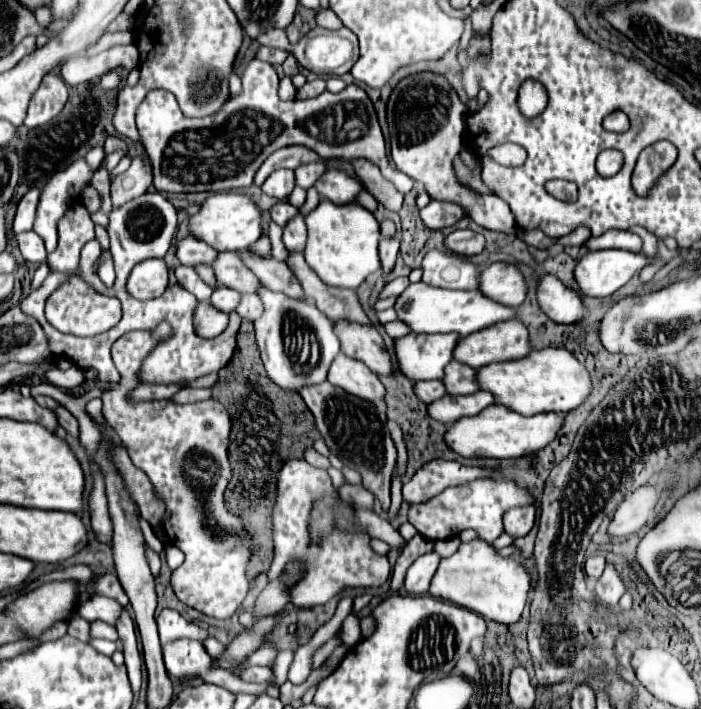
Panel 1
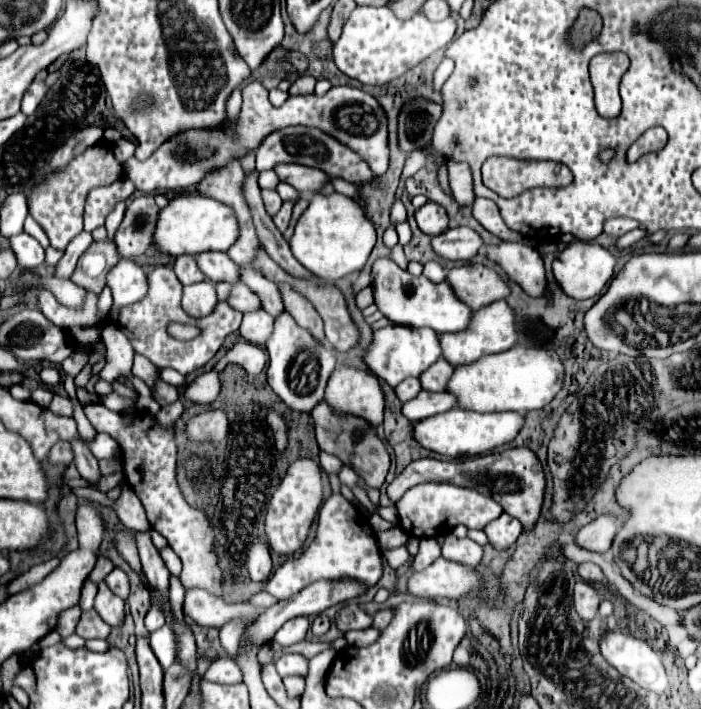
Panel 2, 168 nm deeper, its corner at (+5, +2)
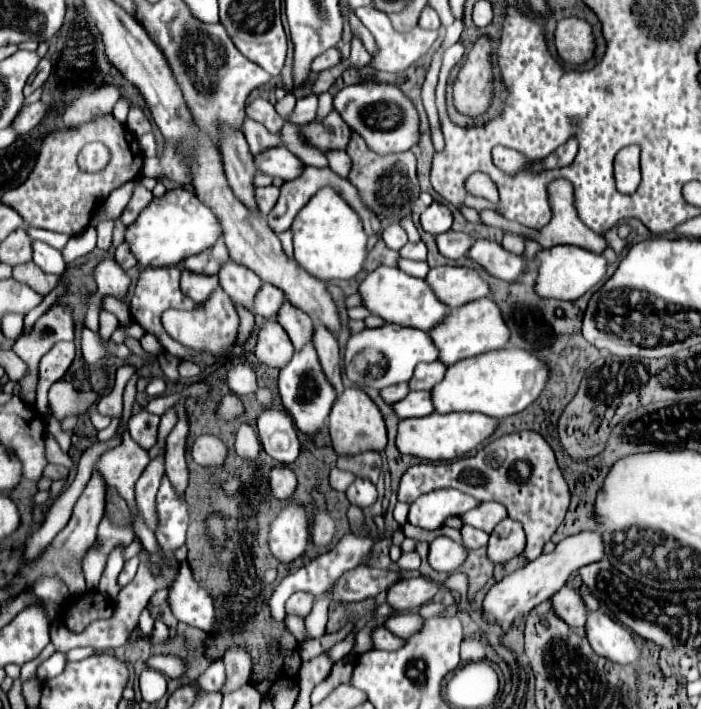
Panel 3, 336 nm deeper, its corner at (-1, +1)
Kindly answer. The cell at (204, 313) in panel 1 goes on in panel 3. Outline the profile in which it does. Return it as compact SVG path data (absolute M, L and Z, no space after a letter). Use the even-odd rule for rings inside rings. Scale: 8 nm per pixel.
M181 269L181 289L185 295L189 295L193 301L205 301L209 293L219 285L217 275L203 277L203 273L187 273L187 269Z

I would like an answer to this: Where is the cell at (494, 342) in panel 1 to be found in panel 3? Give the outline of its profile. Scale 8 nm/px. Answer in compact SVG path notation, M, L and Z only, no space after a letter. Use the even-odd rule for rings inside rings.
M489 297L453 309L451 313L447 313L447 317L443 317L443 325L435 325L435 329L431 329L429 333L435 341L435 347L439 349L439 359L445 365L453 365L461 359L475 357L493 349L501 349L509 341L509 329L501 317L501 311Z

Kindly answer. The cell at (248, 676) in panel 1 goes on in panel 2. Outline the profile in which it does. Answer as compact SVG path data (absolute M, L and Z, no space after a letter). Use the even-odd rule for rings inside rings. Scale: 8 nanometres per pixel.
M221 658L211 662L211 666L205 672L205 678L217 684L239 684L243 682L243 672L233 658Z

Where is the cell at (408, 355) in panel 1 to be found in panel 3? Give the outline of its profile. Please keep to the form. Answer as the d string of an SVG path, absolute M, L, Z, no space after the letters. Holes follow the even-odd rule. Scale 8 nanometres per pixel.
M385 323L383 327L377 327L377 329L363 329L363 331L351 335L347 339L345 355L343 355L343 365L345 365L345 371L347 371L349 377L353 375L353 357L359 351L367 349L367 347L381 349L385 353L385 359L387 359L387 371L385 371L385 375L379 377L379 379L369 379L367 381L367 383L371 383L377 389L383 389L383 387L389 387L389 385L397 385L397 383L403 383L403 381L409 381L417 363L423 363L423 361L429 363L429 361L435 361L437 359L437 349L435 349L431 337L425 331L413 329L413 327L401 327L401 325Z

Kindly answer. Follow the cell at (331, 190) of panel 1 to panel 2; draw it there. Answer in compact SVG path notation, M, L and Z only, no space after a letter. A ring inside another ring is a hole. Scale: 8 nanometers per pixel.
M279 164L275 168L277 176L291 184L299 194L317 194L325 184L331 182L331 178L321 172L319 168L309 166L297 166L297 164Z

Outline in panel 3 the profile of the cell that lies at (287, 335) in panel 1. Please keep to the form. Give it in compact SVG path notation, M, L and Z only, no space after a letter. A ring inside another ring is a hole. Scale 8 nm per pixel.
M305 345L301 351L297 351L293 355L291 363L281 369L281 373L279 373L279 395L281 395L285 411L293 417L293 423L301 433L315 435L323 429L323 425L331 413L331 405L333 405L337 395L321 371L321 365L319 365L319 359L317 359L313 345Z

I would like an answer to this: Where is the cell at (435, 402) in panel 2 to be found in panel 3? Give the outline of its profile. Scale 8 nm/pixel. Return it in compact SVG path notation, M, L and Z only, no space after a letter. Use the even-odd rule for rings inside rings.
M413 391L405 399L393 403L391 407L393 407L393 411L397 413L399 419L425 417L425 415L431 415L435 411L429 391Z

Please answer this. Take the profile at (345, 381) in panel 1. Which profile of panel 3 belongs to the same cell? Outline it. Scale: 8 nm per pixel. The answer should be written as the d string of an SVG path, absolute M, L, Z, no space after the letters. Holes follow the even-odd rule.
M347 387L335 401L329 415L329 433L337 455L355 455L363 451L383 451L387 445L387 429L375 403L357 387Z

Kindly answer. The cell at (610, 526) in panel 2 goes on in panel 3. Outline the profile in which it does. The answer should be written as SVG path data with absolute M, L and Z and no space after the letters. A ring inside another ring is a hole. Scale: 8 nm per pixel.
M583 531L573 537L567 537L561 543L557 543L553 553L549 553L549 555L541 553L537 559L529 561L525 567L519 567L517 571L505 575L501 581L493 583L491 589L487 591L487 595L483 597L481 611L485 615L491 615L493 621L511 625L517 617L529 615L529 611L535 605L551 599L551 595L555 595L565 585L565 581L569 579L569 575L573 571L581 569L587 563L595 563L601 557L603 557L603 541L601 541L599 531Z

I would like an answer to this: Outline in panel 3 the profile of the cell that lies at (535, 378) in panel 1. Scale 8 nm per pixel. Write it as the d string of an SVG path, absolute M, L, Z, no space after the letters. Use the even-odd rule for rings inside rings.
M507 347L451 365L443 381L431 389L431 399L435 401L437 413L475 411L493 419L505 419L531 405L541 395L545 383L547 369L535 355L517 347Z

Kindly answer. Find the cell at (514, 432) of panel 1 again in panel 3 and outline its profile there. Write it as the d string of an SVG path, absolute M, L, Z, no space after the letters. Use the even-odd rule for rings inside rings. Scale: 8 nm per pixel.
M431 413L419 419L401 419L397 425L397 449L403 455L415 455L427 461L449 461L463 457L467 451L485 441L497 427L497 419L481 413Z

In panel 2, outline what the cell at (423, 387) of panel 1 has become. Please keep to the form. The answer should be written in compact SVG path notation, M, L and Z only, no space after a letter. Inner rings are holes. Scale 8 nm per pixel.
M409 378L409 380L401 382L401 384L395 388L397 398L399 398L401 402L413 400L413 398L415 398L415 396L417 396L421 390L423 390L423 388L421 388L421 384L419 384L419 378Z

